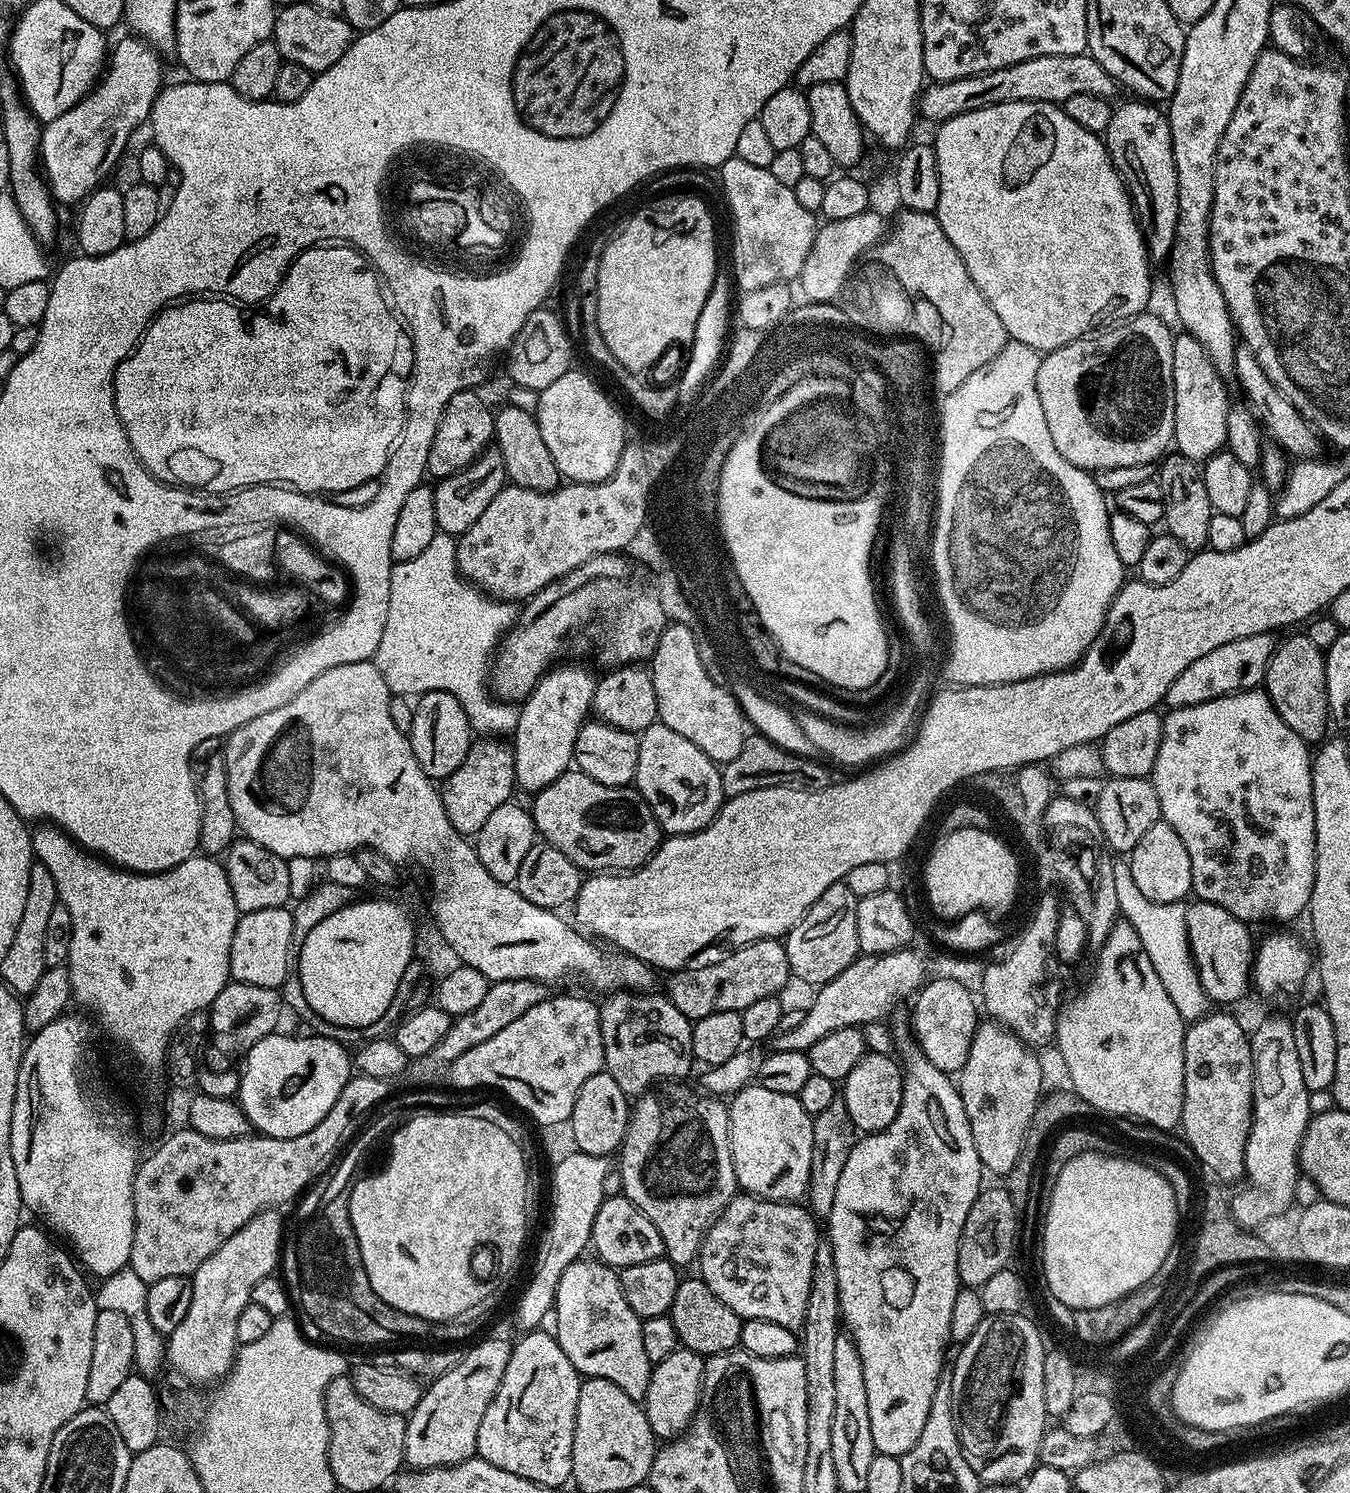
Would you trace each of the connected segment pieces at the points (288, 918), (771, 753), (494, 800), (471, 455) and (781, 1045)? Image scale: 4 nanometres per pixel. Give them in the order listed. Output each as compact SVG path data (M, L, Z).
M291 907L243 913L236 922L234 942L230 942L231 979L238 984L283 989L282 986L288 980L288 972L290 976L290 965L294 960L294 947L291 940L293 933Z
M761 734L745 735L744 745L739 754L730 758L720 768L722 790L725 797L746 794L750 790L762 790L770 786L786 786L787 788L826 788L830 783L828 772L807 755L796 755L788 752L782 745L776 745Z
M480 738L473 743L463 762L442 782L440 798L450 822L461 834L475 834L498 810L498 806L513 799L512 788L517 787L514 754L500 738Z
M476 390L459 392L446 402L438 430L434 430L434 442L430 442L430 458L427 475L443 478L460 472L479 458L494 440L494 412Z
M911 947L902 948L898 952L887 952L881 956L865 956L861 955L850 966L846 966L846 970L842 970L842 974L838 974L838 978L834 978L829 984L819 985L816 1001L808 1008L808 1013L801 1018L800 1024L796 1024L793 1028L785 1027L779 1032L775 1032L766 1042L767 1047L773 1052L781 1052L782 1050L798 1050L799 1052L807 1052L814 1046L814 1042L818 1042L818 1038L824 1038L826 1034L834 1034L834 1030L842 1030L843 1028L855 1028L865 1024L875 1024L885 1019L884 1015L895 1006L899 1000L911 997L920 991L925 983L924 976L924 960L918 953L912 952Z

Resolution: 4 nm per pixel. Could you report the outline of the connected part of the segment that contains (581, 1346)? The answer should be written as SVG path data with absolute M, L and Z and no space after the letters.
M581 1258L566 1266L556 1291L555 1316L558 1346L562 1346L562 1354L570 1358L581 1377L614 1382L630 1398L643 1401L654 1366L642 1346L641 1317L630 1310L617 1269L595 1258Z

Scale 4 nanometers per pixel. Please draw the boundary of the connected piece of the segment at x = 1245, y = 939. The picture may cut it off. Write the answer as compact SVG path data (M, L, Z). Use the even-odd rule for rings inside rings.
M1193 899L1187 905L1188 941L1192 951L1192 960L1198 970L1198 978L1202 982L1202 990L1206 990L1209 1001L1216 1006L1232 1006L1247 994L1252 984L1252 961L1254 959L1253 929L1243 920L1234 918L1230 910L1222 910L1222 906L1214 906L1214 902Z

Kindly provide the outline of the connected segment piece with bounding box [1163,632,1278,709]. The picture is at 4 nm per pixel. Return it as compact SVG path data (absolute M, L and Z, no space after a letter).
M1271 632L1250 634L1250 638L1234 638L1234 642L1226 642L1226 646L1210 650L1210 654L1194 658L1194 662L1190 662L1190 666L1174 678L1170 690L1166 690L1163 703L1168 704L1169 709L1198 706L1198 702L1210 702L1214 698L1244 692L1247 688L1260 688L1264 683L1264 671L1276 653L1277 643L1277 637Z

